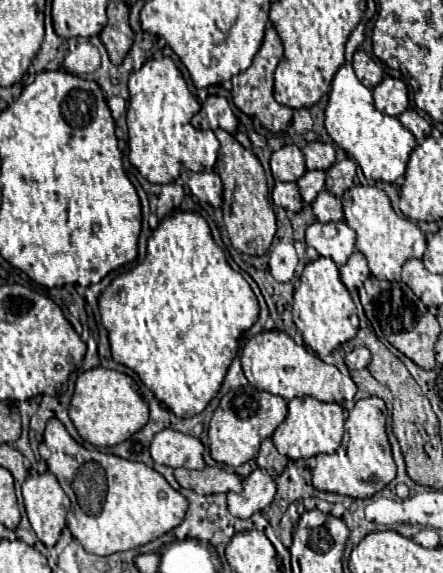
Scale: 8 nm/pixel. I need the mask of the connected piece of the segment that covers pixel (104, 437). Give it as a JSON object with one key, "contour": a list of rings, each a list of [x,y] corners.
{"contour":[[[95,367],[77,377],[69,417],[83,441],[89,441],[95,447],[113,447],[129,439],[149,421],[149,405],[143,401],[139,387],[129,375]]]}

